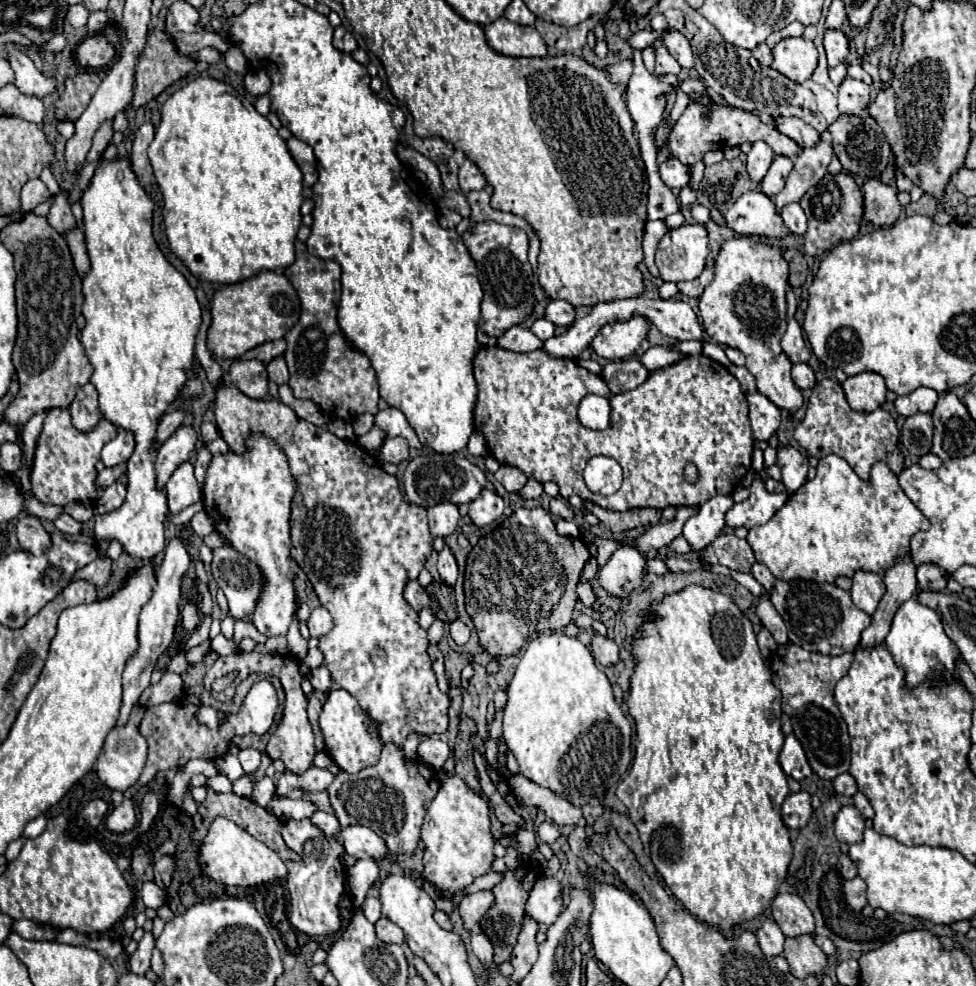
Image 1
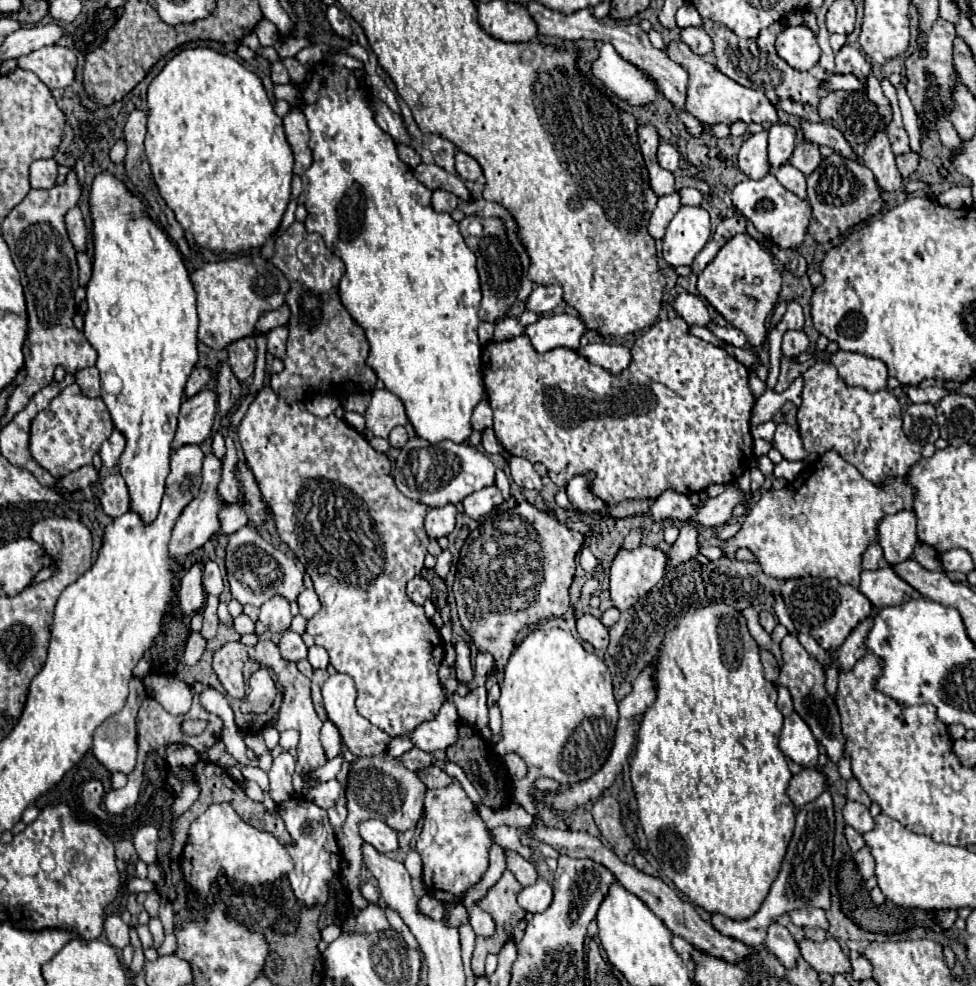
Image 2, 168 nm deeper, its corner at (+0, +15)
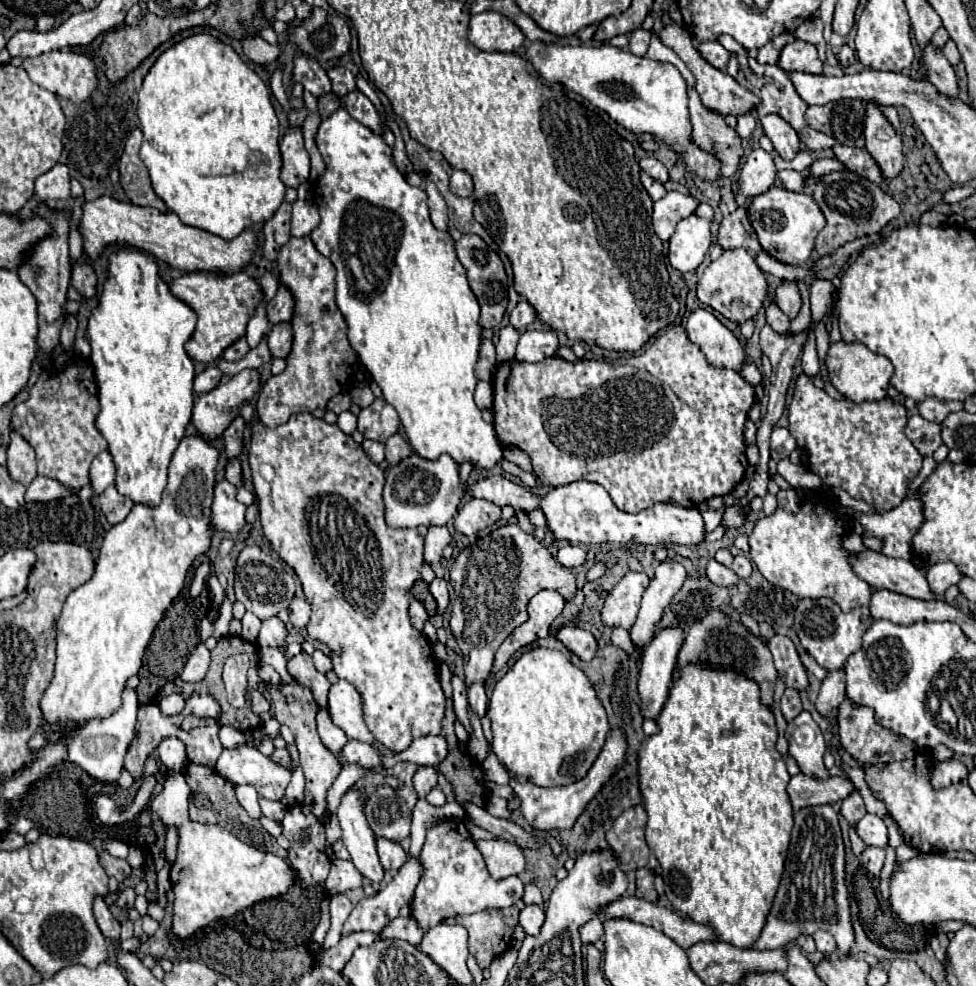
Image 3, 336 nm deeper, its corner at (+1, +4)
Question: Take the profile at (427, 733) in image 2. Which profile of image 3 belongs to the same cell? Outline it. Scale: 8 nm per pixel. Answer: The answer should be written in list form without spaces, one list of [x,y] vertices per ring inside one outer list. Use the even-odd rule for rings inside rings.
[[[443,735],[421,736],[415,739],[407,751],[401,753],[403,759],[397,761],[411,761],[415,765],[427,763],[427,765],[439,765],[447,757],[447,743]]]

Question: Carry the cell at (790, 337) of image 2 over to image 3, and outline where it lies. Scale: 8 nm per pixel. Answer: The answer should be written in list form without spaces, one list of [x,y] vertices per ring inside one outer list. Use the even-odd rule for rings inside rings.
[[[771,303],[767,307],[767,323],[781,335],[785,335],[789,329],[789,317],[777,307],[777,303]]]

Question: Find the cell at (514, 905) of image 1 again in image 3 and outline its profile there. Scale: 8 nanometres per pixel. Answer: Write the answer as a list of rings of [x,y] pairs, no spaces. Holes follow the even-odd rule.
[[[517,901],[509,909],[499,909],[499,911],[485,909],[455,919],[455,923],[463,925],[469,931],[469,953],[477,959],[481,969],[489,967],[495,957],[499,957],[509,949],[519,911],[523,907],[525,903]]]

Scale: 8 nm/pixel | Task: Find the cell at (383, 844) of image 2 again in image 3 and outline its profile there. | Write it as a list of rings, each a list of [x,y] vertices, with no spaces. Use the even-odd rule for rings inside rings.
[[[377,839],[377,851],[379,851],[379,857],[381,857],[383,869],[387,869],[387,871],[389,869],[399,869],[407,861],[407,853],[395,841]]]

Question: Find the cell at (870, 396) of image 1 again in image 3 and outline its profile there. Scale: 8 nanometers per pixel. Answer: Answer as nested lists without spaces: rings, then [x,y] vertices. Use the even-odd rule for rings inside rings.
[[[837,341],[837,343],[833,343],[827,351],[825,365],[827,365],[831,385],[843,397],[847,397],[855,403],[879,401],[879,399],[887,397],[887,387],[889,387],[889,379],[893,375],[893,365],[887,357],[871,353],[863,343],[859,343],[859,341],[851,341],[851,343]]]

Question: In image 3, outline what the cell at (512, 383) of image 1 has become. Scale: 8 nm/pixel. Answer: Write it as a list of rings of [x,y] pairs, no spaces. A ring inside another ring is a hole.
[[[681,325],[667,327],[655,341],[649,345],[649,349],[643,351],[639,357],[629,357],[629,359],[619,359],[615,363],[609,361],[597,361],[597,359],[579,359],[579,361],[565,361],[559,357],[549,357],[539,363],[517,363],[517,361],[507,361],[503,363],[495,377],[493,377],[493,387],[495,387],[495,401],[493,401],[493,411],[495,411],[495,431],[501,441],[501,445],[507,447],[519,447],[529,453],[531,463],[533,463],[533,473],[541,483],[547,483],[551,487],[567,485],[573,481],[593,481],[599,483],[607,489],[611,495],[613,503],[621,511],[643,511],[653,507],[655,503],[673,503],[679,507],[699,507],[703,501],[715,497],[715,495],[727,495],[733,491],[737,481],[741,483],[745,475],[745,439],[743,439],[743,427],[747,421],[747,411],[755,401],[755,391],[749,383],[741,379],[739,373],[735,371],[719,371],[711,367],[703,355],[699,355],[699,347],[687,339],[687,333]]]

